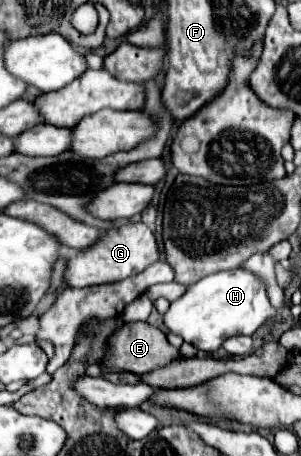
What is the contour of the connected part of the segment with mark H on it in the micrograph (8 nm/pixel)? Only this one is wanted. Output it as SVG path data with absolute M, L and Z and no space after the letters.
M232 269L208 275L190 285L188 291L170 303L164 315L164 323L172 333L178 333L184 341L192 343L198 351L214 353L232 335L254 335L258 327L276 317L276 307L268 299L264 281L248 269Z

